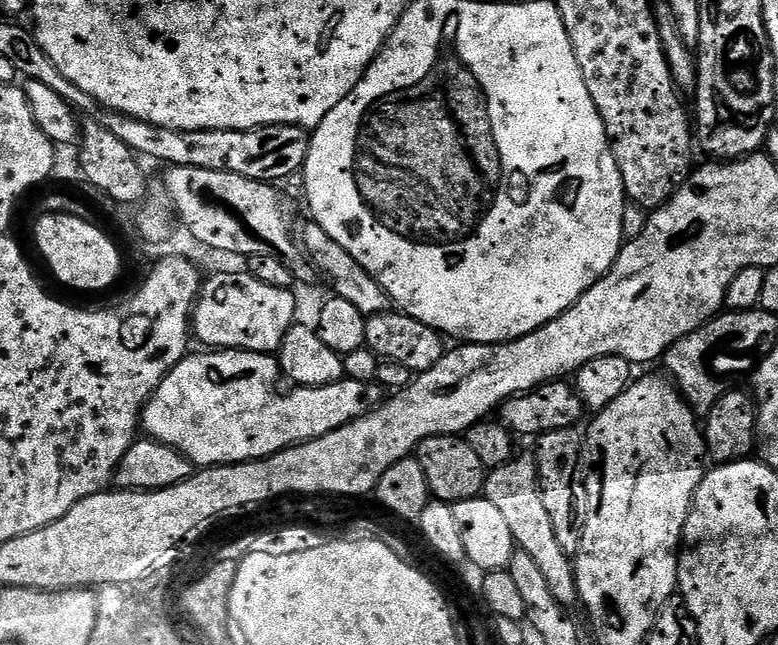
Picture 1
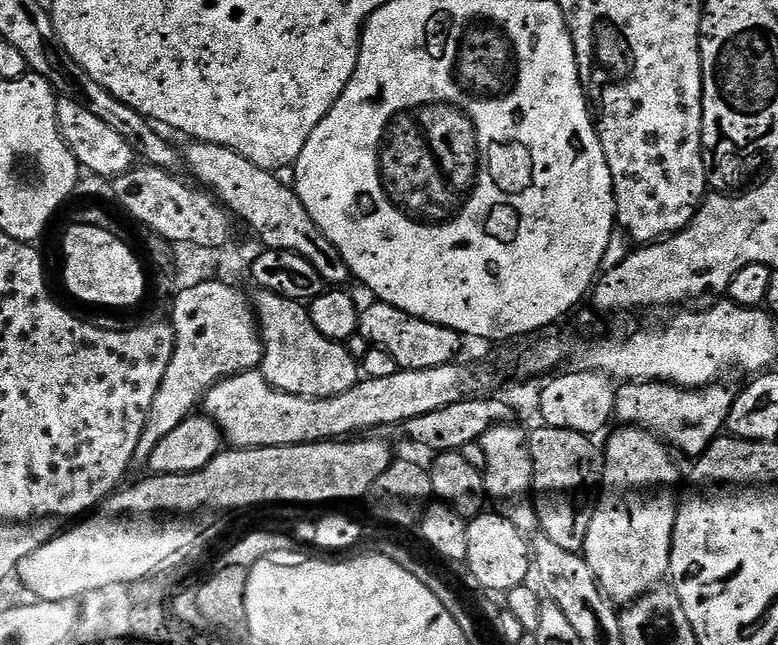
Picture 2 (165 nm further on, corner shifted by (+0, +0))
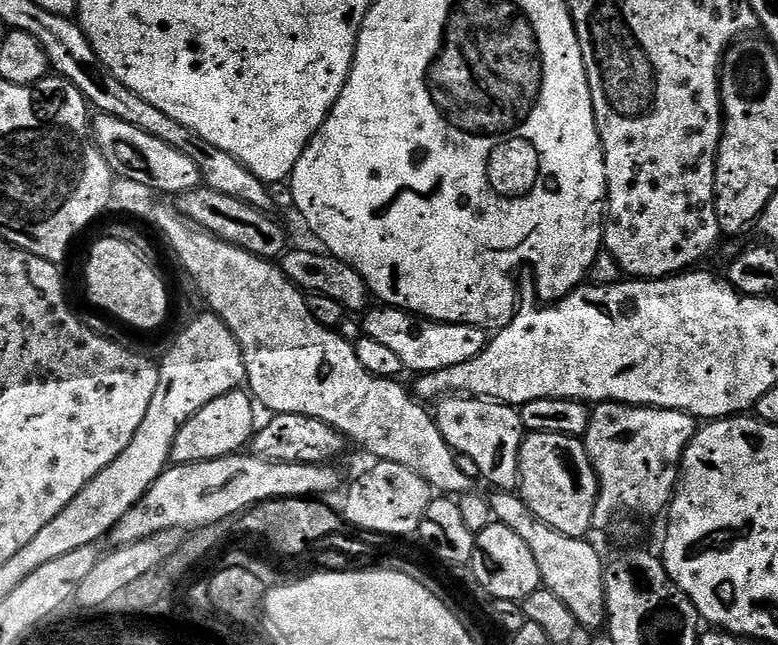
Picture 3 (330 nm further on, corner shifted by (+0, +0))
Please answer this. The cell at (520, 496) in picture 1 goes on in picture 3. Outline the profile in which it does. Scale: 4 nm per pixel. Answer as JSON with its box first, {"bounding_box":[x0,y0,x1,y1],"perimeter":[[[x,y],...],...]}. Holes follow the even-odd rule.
{"bounding_box":[435,394,526,490],"perimeter":[[[463,394],[445,396],[435,405],[436,425],[453,452],[468,454],[478,466],[481,481],[489,480],[496,490],[512,490],[520,478],[520,447],[526,435],[519,411],[511,404],[469,398]]]}

